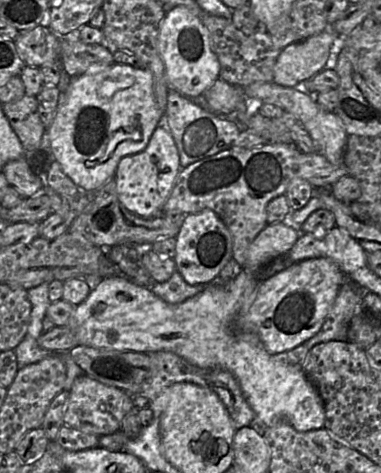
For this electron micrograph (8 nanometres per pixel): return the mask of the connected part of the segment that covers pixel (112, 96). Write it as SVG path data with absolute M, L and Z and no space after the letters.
M114 62L102 70L89 70L72 78L66 90L60 93L54 119L47 129L48 151L81 191L94 190L114 176L123 157L146 148L155 128L164 125L163 116L155 99L152 73L147 69Z

